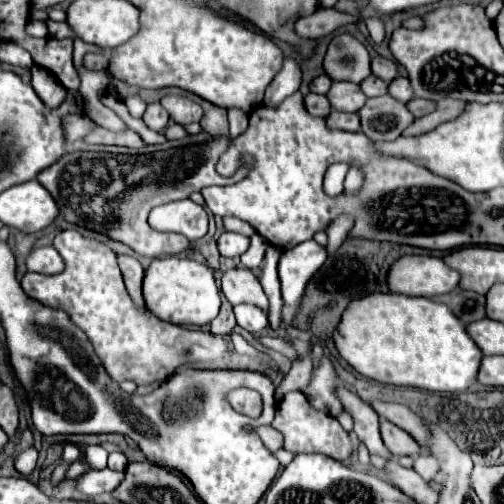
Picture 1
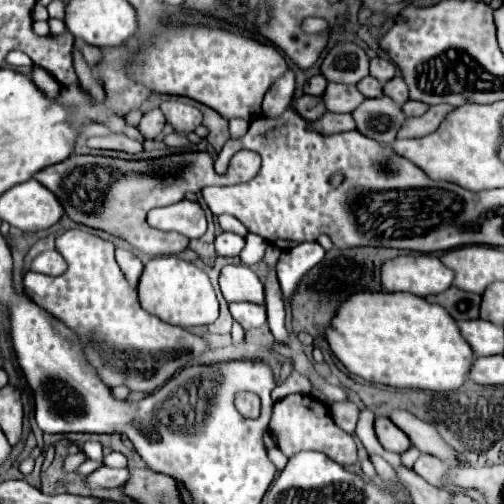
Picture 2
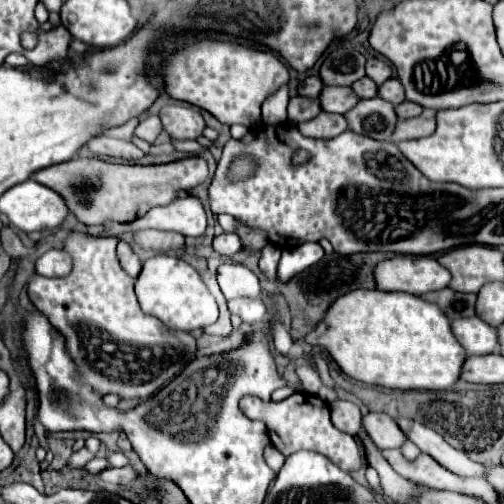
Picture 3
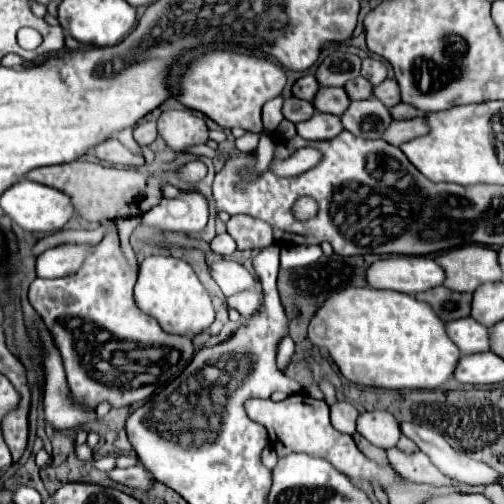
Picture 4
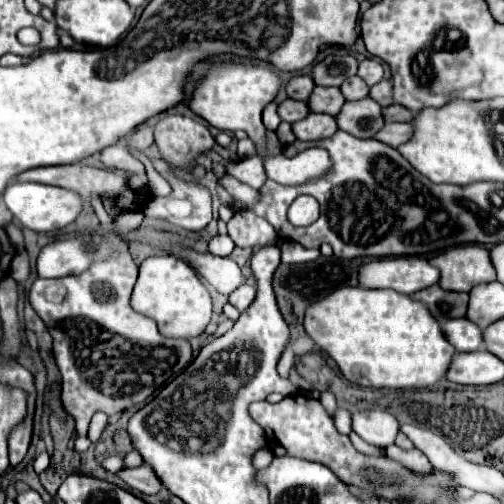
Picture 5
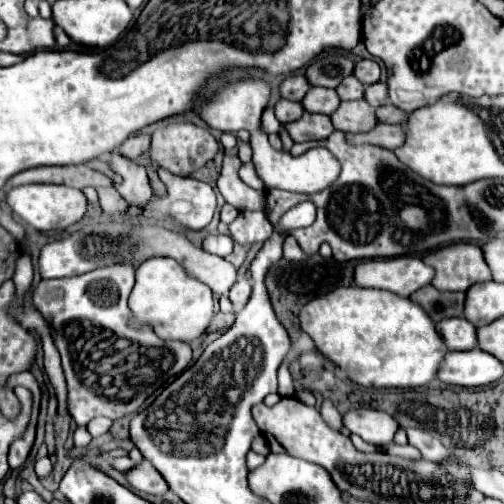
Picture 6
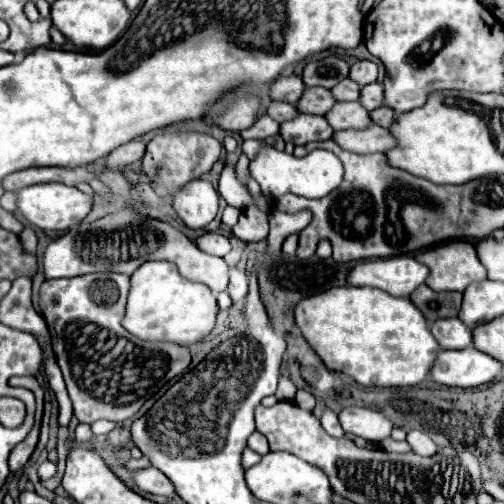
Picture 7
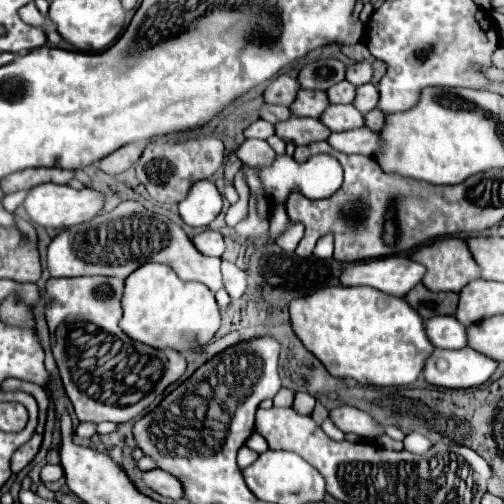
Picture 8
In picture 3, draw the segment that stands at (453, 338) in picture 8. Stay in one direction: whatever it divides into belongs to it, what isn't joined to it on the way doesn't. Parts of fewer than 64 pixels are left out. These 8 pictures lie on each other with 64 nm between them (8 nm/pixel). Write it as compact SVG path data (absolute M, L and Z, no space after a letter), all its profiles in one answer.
M472 316L468 320L454 320L452 334L460 342L460 346L468 352L468 356L494 354L500 350L496 328L488 326L478 316Z

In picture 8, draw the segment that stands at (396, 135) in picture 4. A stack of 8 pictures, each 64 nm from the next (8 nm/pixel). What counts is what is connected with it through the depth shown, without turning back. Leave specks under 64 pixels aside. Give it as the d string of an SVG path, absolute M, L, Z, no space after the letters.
M356 128L356 130L346 130L346 132L336 132L330 134L326 140L332 148L344 154L364 154L370 156L376 152L380 144L380 136L368 128Z

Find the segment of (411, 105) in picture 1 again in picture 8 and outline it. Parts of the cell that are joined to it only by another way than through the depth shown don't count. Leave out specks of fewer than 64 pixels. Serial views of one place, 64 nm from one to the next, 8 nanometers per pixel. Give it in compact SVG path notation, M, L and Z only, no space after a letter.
M372 110L372 112L364 114L364 124L366 124L366 128L372 128L374 132L378 132L384 126L384 114L380 110Z

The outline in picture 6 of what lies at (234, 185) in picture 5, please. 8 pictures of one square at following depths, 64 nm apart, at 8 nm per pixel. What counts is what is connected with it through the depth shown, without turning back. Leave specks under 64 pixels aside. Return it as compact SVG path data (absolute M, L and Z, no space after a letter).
M224 156L224 166L222 166L222 174L218 178L218 190L224 196L224 200L238 208L238 210L264 210L266 206L266 192L258 192L252 190L250 186L246 186L240 176L238 176L238 168L240 168L240 160L238 156Z

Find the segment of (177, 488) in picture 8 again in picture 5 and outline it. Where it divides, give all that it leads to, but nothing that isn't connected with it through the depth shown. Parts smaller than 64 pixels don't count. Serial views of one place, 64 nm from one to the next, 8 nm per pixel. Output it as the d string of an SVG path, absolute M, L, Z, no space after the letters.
M146 462L142 466L136 466L136 468L124 468L122 472L118 472L118 476L130 488L134 488L134 490L138 490L142 494L156 494L162 488L160 478L152 470L152 466L148 466Z

